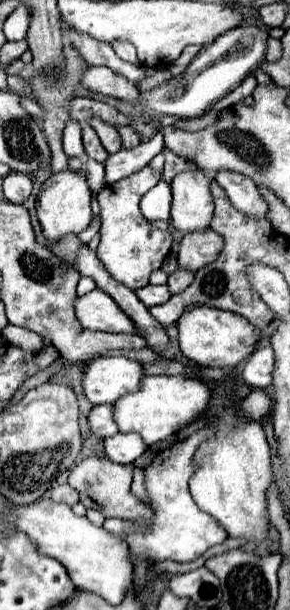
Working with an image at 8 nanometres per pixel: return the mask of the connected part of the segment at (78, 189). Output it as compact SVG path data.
M61 171L52 174L42 185L37 199L37 217L43 227L43 235L49 243L57 243L67 235L79 235L85 231L93 219L91 213L91 189L85 181L83 171Z

